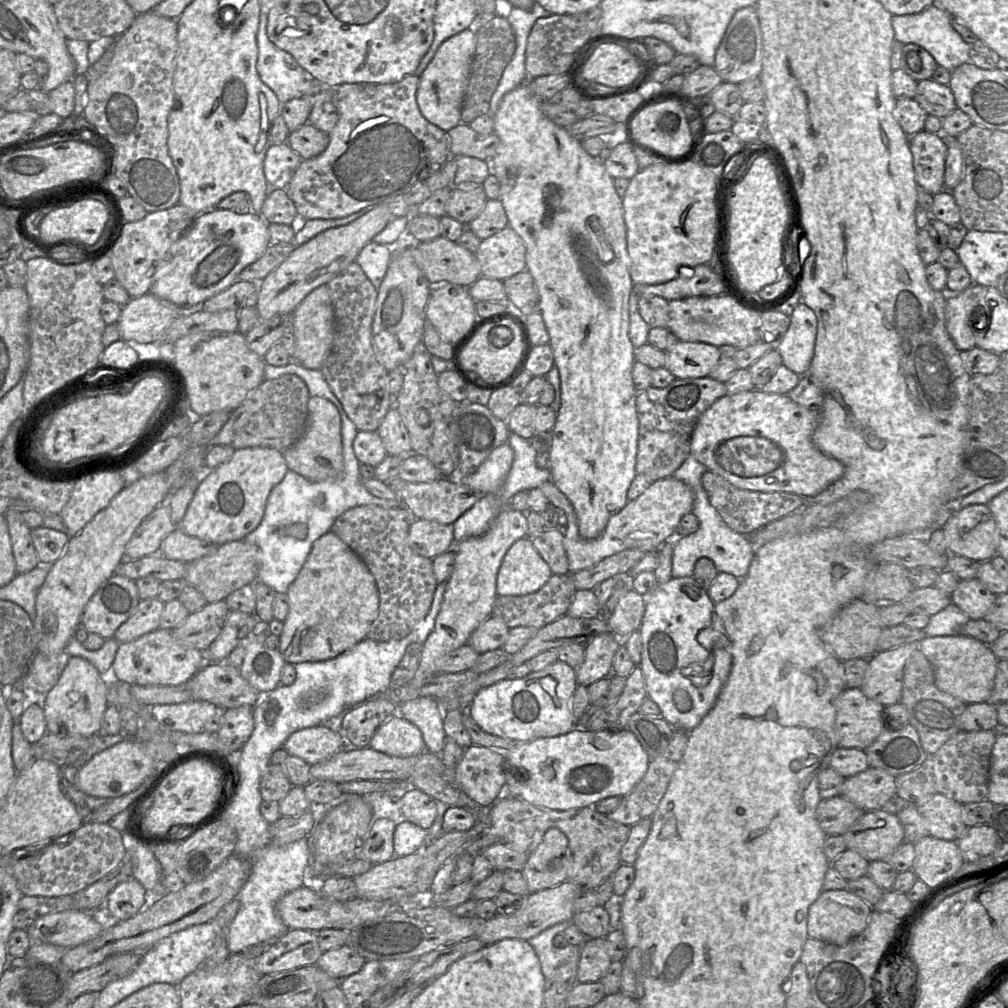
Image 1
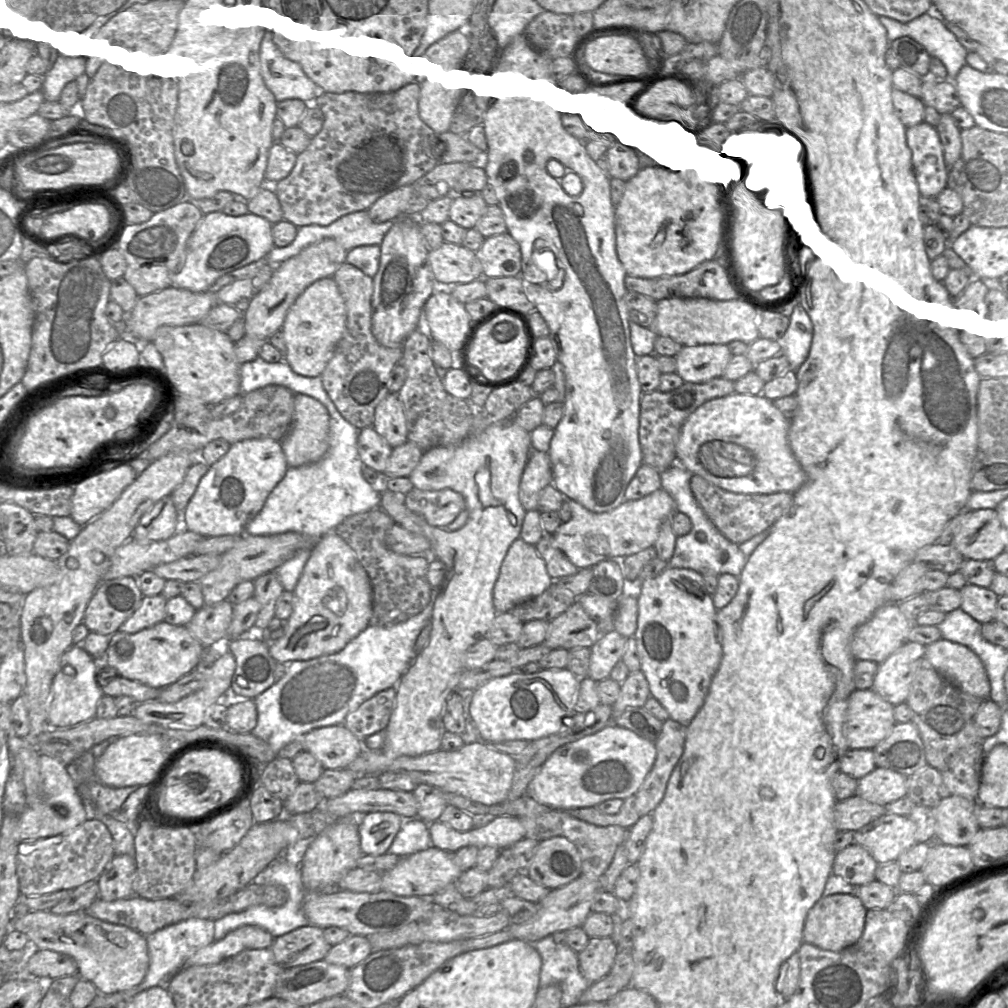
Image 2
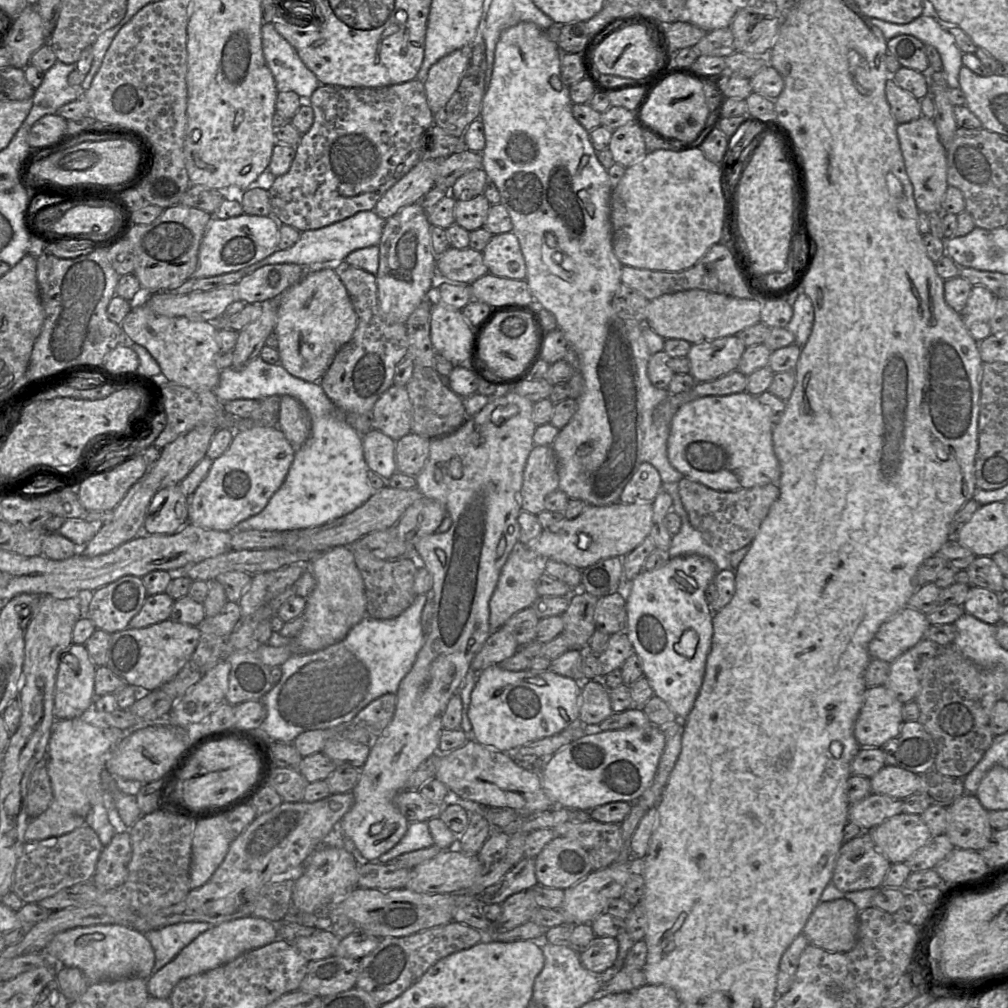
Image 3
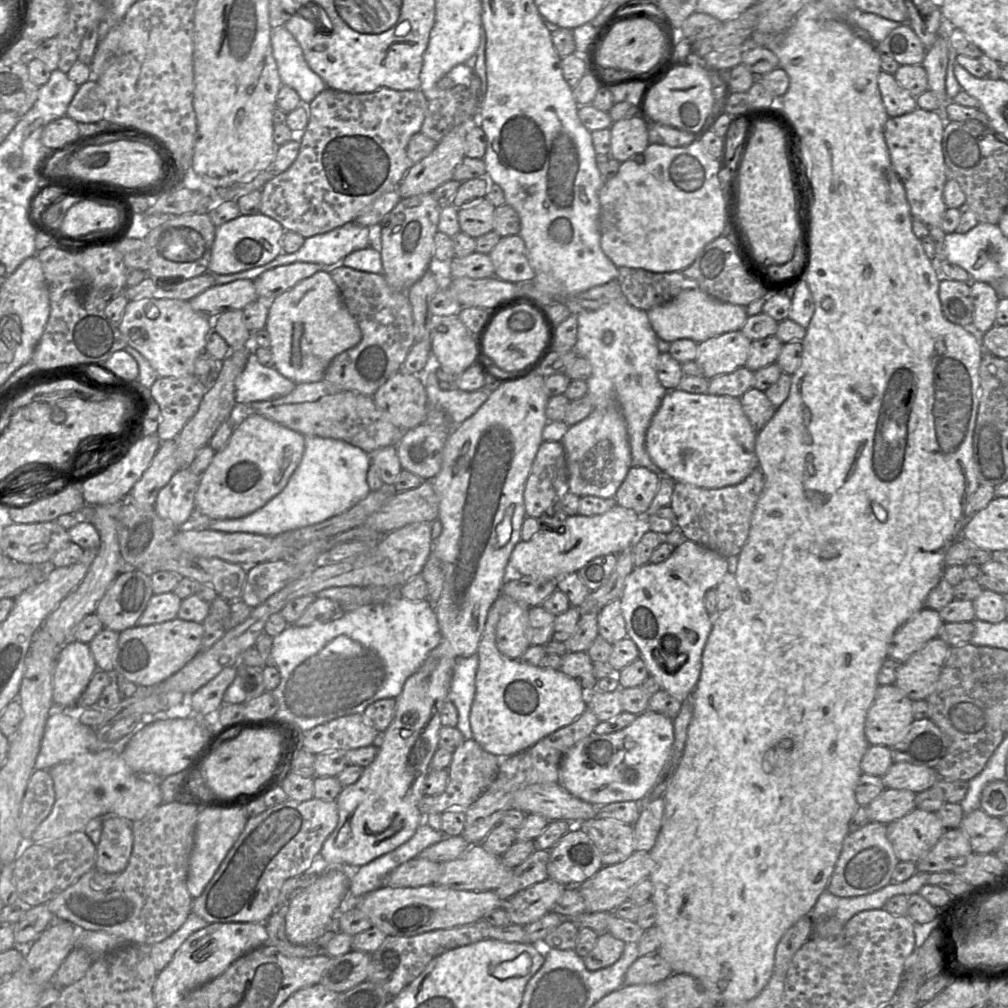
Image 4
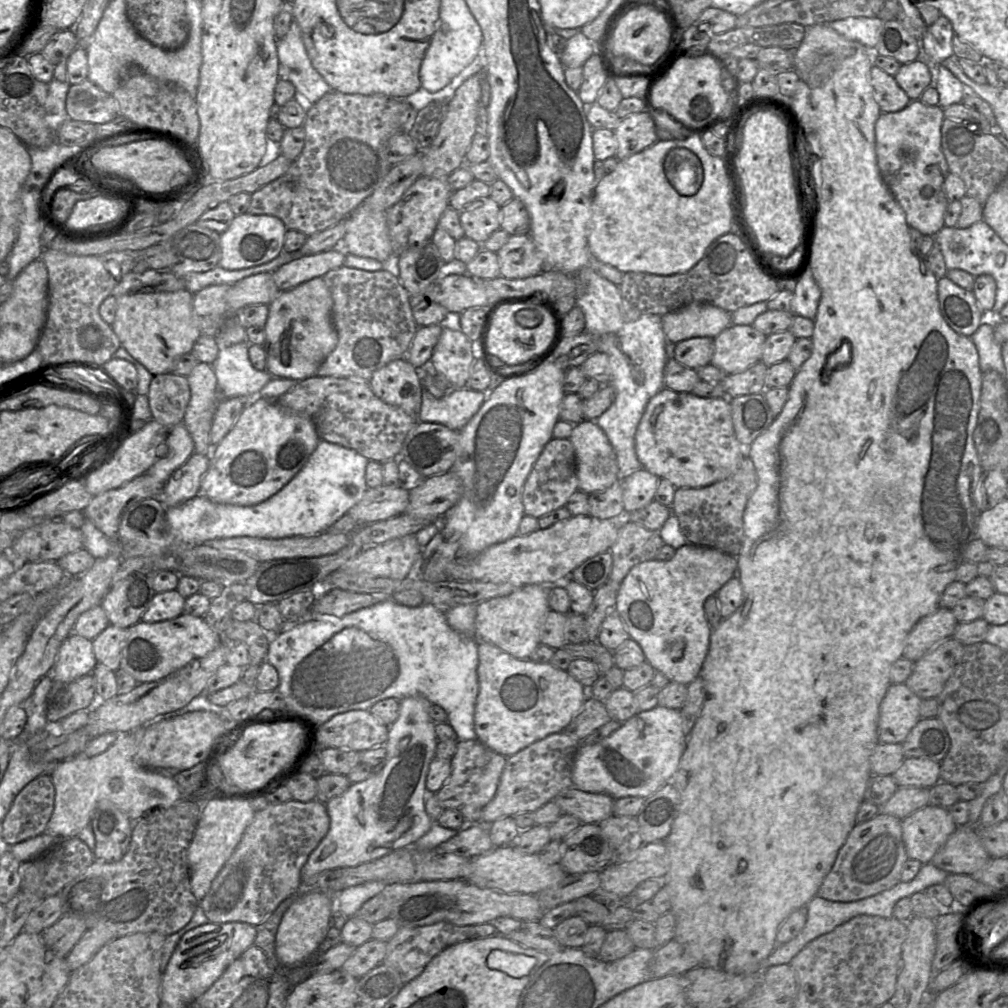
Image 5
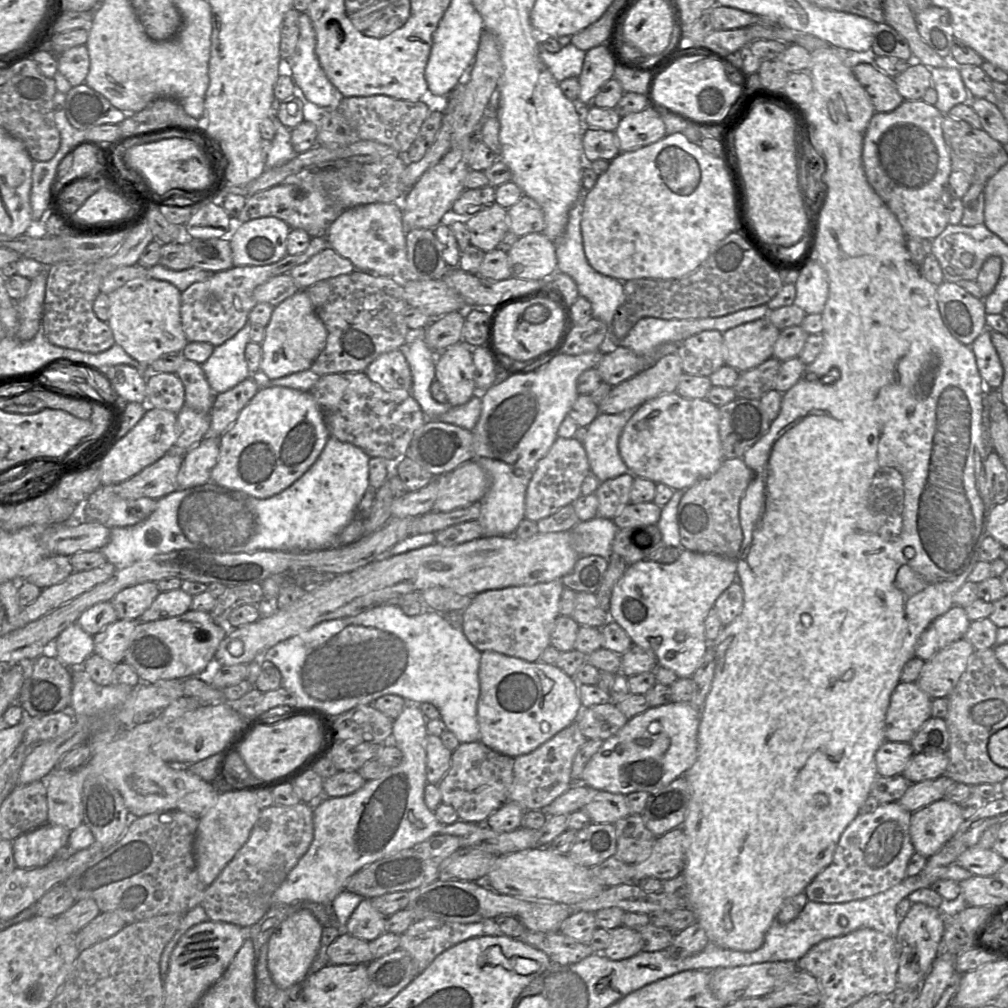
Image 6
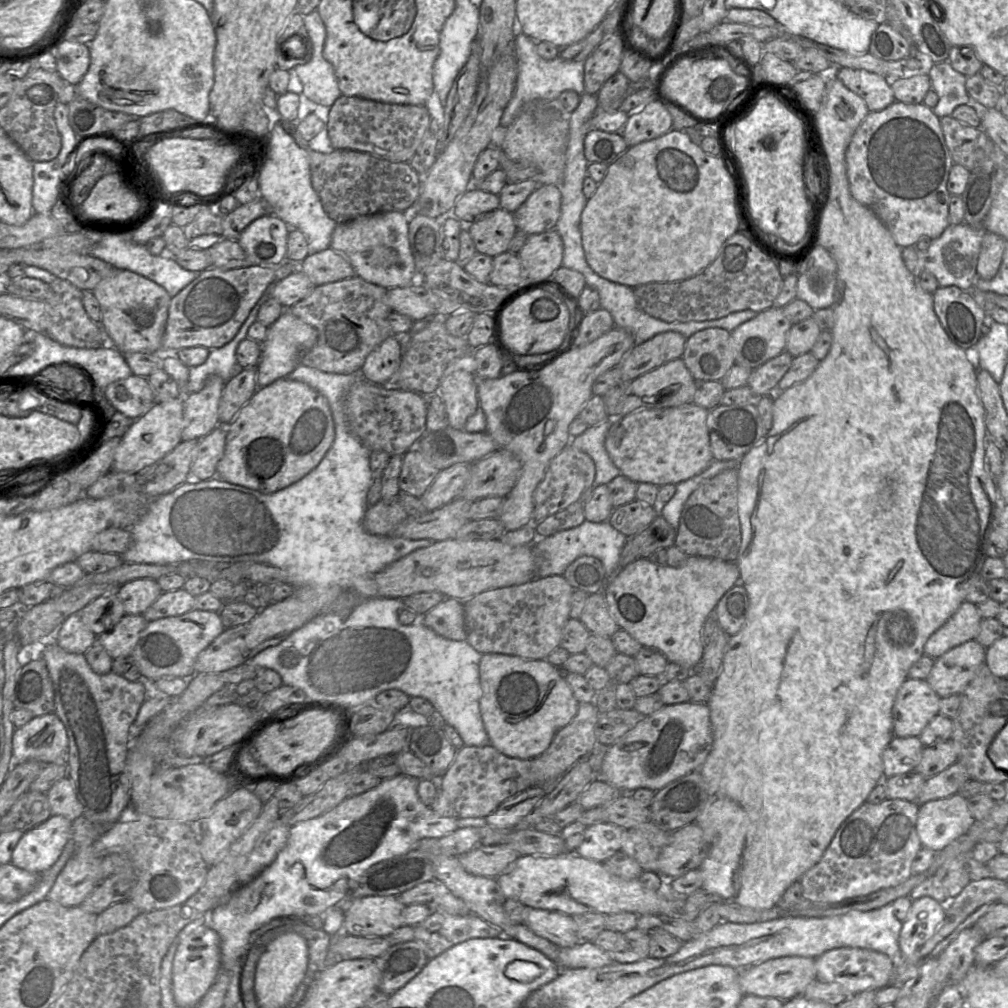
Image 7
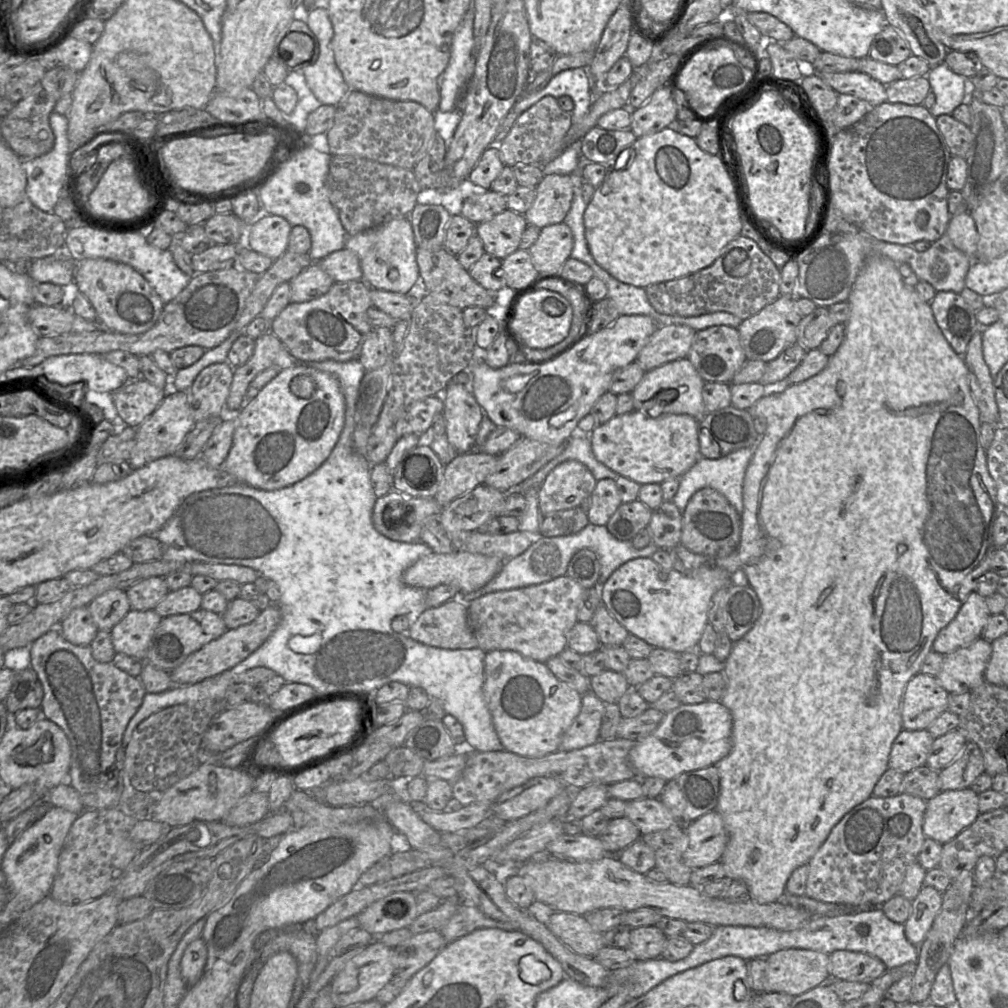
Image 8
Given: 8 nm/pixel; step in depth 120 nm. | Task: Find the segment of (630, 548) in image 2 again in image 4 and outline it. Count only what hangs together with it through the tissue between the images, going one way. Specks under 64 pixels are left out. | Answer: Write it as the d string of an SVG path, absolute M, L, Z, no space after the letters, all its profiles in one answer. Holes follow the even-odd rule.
M620 505L614 506L611 510L594 516L584 516L584 515L571 515L568 516L565 520L564 526L560 526L557 528L557 530L553 529L541 529L536 534L533 535L533 537L528 541L521 540L517 543L517 545L514 547L509 563L506 568L506 579L515 579L523 576L530 576L534 579L549 579L549 580L556 580L559 576L563 576L568 573L578 572L581 568L583 568L589 561L593 560L596 557L608 555L608 554L619 554L620 552L624 551L625 549L632 548L632 546L637 542L640 534L643 532L643 530L649 530L644 529L644 517L645 515L639 515L635 511L631 509L624 508Z

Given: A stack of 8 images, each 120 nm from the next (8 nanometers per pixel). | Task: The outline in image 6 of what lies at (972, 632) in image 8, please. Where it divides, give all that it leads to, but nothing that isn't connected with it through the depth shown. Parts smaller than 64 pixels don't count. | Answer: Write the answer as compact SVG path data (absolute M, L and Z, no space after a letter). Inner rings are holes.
M953 605L920 635L915 656L927 661L952 642L964 638L970 625L965 608Z

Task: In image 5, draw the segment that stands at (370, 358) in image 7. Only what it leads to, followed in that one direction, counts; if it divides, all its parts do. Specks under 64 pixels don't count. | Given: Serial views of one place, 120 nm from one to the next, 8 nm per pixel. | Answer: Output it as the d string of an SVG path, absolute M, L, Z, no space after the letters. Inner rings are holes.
M405 357L395 359L376 370L369 385L383 402L418 418L423 386L417 369Z

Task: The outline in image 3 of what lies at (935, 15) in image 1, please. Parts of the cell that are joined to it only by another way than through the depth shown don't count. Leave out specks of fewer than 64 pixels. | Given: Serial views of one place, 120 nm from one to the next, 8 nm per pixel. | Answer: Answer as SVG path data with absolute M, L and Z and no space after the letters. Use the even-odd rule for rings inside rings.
M920 15L907 24L887 22L874 17L870 17L870 20L882 31L887 41L895 36L907 34L916 37L924 45L935 47L941 56L948 86L950 88L959 87L963 53L957 46L954 36L935 17Z

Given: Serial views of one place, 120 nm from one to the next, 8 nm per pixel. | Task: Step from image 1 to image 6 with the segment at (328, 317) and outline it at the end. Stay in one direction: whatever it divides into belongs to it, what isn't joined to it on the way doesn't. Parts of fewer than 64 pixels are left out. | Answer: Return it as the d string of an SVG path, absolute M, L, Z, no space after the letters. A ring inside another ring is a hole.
M305 289L274 306L271 319L264 328L259 371L269 381L310 369L326 345L327 330L317 316Z

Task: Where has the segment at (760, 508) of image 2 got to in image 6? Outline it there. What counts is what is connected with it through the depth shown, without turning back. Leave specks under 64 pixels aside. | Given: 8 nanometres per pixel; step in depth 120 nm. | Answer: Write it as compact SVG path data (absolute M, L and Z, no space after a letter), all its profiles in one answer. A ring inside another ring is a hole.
M742 457L729 458L724 459L720 468L713 475L688 488L678 508L681 549L736 558L737 562L737 556L744 539L740 522L740 501L753 478L754 472L747 466Z

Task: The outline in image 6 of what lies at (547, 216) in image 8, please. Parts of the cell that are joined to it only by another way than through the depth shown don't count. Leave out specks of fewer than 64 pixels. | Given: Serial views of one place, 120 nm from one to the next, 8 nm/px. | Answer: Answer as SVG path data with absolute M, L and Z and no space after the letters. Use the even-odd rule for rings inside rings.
M523 194L520 200L507 209L509 230L518 237L530 233L542 233L545 228L544 213L540 205Z

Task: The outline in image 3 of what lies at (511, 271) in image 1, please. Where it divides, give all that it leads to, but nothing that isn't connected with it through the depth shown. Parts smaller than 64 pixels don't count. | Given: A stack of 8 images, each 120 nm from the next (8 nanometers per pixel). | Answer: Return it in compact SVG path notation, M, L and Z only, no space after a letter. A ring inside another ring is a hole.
M513 232L493 235L482 251L489 273L497 277L525 280L526 263Z

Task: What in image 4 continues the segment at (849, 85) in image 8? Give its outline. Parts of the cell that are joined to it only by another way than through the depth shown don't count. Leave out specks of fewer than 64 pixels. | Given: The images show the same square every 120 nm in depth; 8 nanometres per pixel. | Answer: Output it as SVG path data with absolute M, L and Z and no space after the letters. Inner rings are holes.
M881 70L878 75L878 87L889 117L910 113L918 107L916 97L904 89L894 75Z

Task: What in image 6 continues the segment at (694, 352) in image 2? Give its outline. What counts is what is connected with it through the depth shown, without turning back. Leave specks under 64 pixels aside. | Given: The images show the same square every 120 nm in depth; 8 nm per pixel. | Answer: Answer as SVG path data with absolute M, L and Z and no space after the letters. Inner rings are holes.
M767 317L738 325L723 333L725 364L740 373L773 357L780 330Z

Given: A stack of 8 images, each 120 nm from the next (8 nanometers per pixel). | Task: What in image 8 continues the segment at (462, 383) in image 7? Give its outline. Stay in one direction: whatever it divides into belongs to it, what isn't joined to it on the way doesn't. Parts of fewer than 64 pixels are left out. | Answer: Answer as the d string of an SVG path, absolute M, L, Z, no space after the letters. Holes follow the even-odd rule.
M450 382L442 393L445 435L456 454L476 450L476 435L484 412L470 387Z

